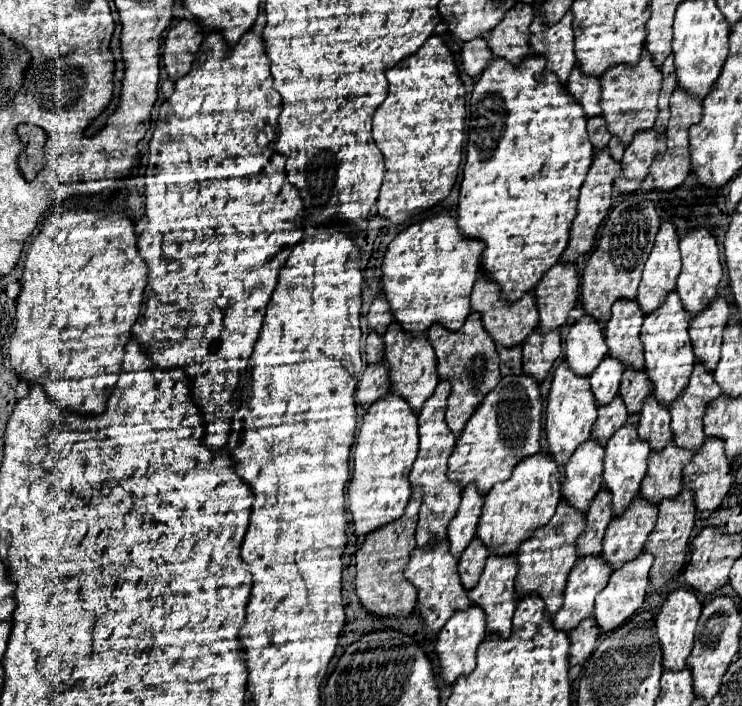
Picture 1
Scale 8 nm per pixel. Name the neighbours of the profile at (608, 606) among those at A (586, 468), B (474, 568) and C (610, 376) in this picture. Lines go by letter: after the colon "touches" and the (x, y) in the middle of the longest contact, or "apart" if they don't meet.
A: apart
B: apart
C: apart

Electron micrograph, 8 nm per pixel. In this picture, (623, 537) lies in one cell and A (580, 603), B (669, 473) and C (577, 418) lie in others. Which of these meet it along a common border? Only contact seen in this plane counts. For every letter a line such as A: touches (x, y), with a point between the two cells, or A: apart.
A: touches (606, 563)
B: touches (648, 501)
C: apart

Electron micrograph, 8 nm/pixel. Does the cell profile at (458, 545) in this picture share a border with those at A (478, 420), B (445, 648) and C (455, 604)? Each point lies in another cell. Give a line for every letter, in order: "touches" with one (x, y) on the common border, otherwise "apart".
A: touches (475, 489)
B: apart
C: touches (450, 551)

